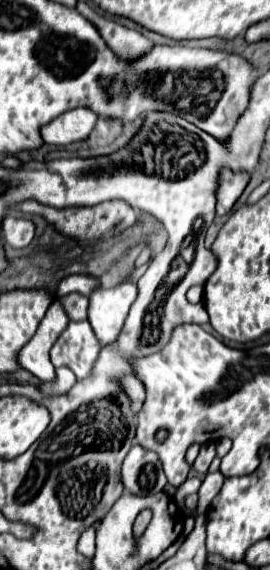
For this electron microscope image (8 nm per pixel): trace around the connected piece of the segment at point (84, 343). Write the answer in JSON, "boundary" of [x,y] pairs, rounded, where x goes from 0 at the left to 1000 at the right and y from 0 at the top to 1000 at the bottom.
{"boundary":[[[256,563],[248,577],[226,584],[226,591],[204,598],[196,612],[185,614],[185,632],[204,646],[256,644],[270,647],[289,668],[322,661],[341,649],[359,626],[367,626],[374,605],[359,598],[359,591],[344,588],[344,577],[330,570],[330,563]]]}

